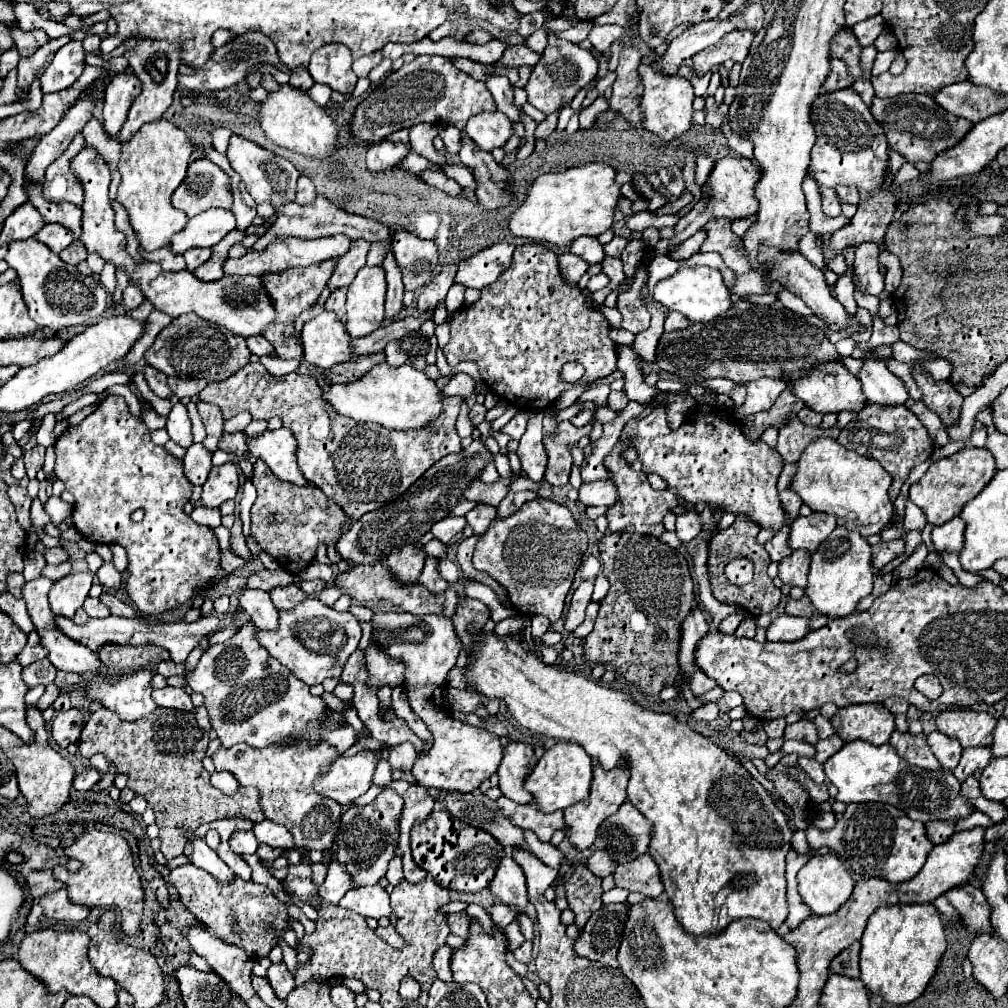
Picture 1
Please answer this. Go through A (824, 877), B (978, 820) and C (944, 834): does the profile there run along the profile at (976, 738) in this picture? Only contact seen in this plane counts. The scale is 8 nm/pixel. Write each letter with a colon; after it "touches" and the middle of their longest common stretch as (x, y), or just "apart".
A: apart
B: apart
C: apart

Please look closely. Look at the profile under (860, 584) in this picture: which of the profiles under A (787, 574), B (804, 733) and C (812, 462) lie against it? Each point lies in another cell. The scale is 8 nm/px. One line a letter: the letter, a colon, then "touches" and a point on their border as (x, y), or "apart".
A: touches (808, 571)
B: apart
C: touches (852, 530)

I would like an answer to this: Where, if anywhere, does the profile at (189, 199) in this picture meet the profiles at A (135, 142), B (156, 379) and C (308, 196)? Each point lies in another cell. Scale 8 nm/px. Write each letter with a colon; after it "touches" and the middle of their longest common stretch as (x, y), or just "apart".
A: touches (175, 189)
B: apart
C: apart

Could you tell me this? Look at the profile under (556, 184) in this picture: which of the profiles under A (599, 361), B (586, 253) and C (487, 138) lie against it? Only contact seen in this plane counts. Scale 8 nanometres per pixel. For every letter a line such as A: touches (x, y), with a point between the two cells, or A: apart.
A: touches (543, 243)
B: touches (584, 235)
C: apart

